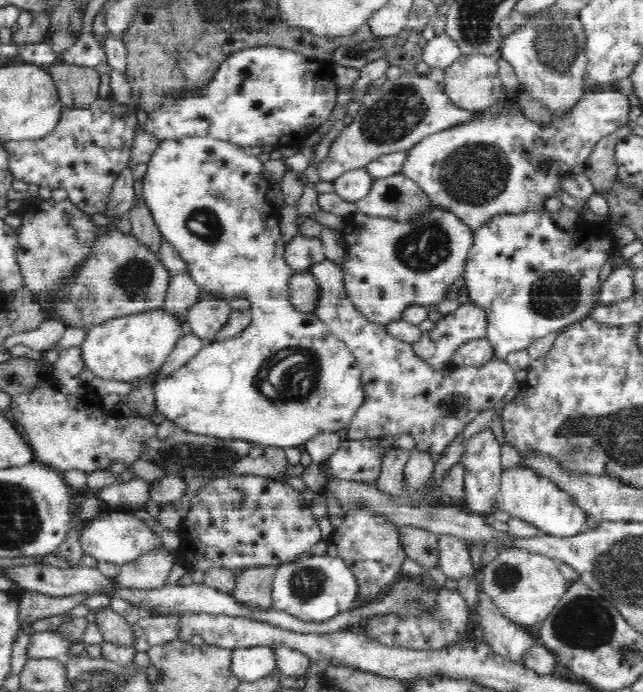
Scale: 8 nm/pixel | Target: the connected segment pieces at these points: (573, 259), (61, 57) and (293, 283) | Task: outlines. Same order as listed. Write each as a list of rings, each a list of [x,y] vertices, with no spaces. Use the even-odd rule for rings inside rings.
[[[543,207],[538,208],[538,210],[522,211],[519,214],[500,214],[492,216],[484,226],[474,231],[475,237],[467,262],[465,284],[470,294],[471,305],[482,307],[488,314],[487,339],[490,347],[492,347],[492,361],[506,361],[512,353],[526,350],[536,338],[545,336],[551,339],[554,333],[567,329],[570,325],[574,325],[575,322],[590,318],[591,312],[601,306],[600,294],[602,294],[603,282],[600,280],[600,270],[604,268],[606,262],[610,262],[610,258],[616,256],[618,250],[613,234],[607,228],[604,230],[598,229],[598,232],[596,232],[595,228],[593,228],[592,232],[590,230],[580,230],[580,228],[576,228],[574,232],[566,232],[554,222],[553,215]]]
[[[87,24],[84,27],[82,34],[78,40],[72,43],[72,46],[58,52],[58,63],[66,66],[92,68],[107,61],[108,58],[105,52],[102,51],[102,46],[94,37],[92,24]]]
[[[309,271],[298,273],[289,282],[289,296],[291,306],[302,315],[314,315],[320,308],[322,300],[322,288],[318,279]]]

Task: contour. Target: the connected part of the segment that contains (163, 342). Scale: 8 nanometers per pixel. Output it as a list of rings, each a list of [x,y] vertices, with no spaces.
[[[158,309],[134,317],[120,317],[87,330],[80,352],[85,368],[92,376],[128,382],[132,378],[141,379],[160,371],[178,338],[187,331],[187,326],[181,325],[175,315]]]

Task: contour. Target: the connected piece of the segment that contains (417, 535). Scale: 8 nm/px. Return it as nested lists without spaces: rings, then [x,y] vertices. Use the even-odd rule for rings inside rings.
[[[402,527],[400,533],[402,546],[409,560],[422,565],[425,569],[441,566],[438,548],[438,535],[423,528]]]

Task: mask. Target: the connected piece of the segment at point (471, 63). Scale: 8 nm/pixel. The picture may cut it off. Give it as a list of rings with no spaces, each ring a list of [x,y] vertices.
[[[460,57],[448,70],[445,70],[443,80],[445,96],[457,109],[478,114],[490,110],[496,102],[506,99],[508,94],[503,91],[502,81],[499,79],[498,60],[488,57]]]

